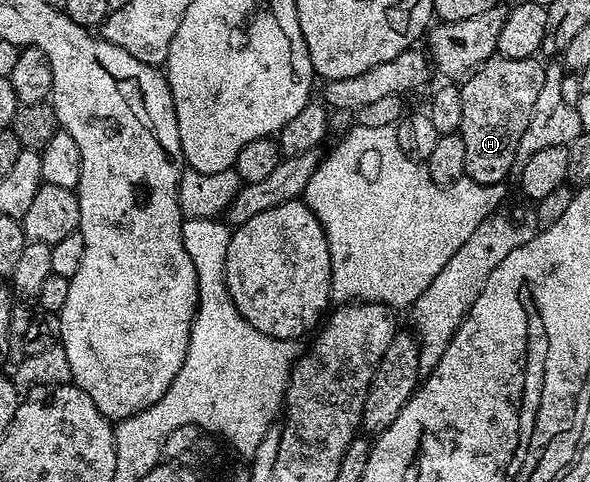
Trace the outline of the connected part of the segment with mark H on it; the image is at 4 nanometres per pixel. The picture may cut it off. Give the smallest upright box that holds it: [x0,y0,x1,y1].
[460,54,546,184]

